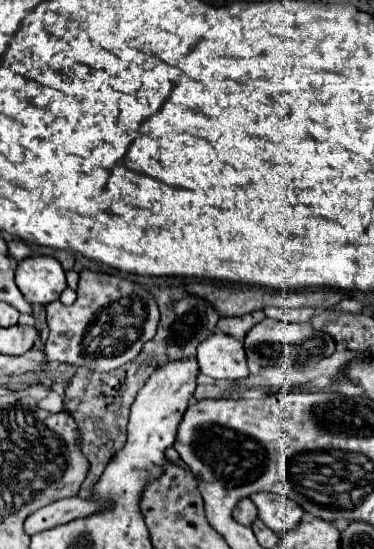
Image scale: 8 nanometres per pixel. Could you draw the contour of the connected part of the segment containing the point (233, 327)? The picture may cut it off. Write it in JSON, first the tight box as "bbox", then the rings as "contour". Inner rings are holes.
{"bbox":[217,310,265,340],"contour":[[[255,310],[255,312],[249,312],[247,316],[233,316],[233,318],[221,318],[219,324],[217,324],[217,330],[221,330],[223,334],[229,334],[237,340],[243,340],[245,334],[255,326],[259,324],[261,320],[265,318],[265,314],[261,310]]]}

